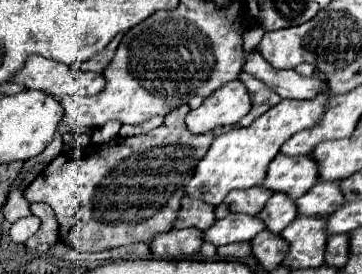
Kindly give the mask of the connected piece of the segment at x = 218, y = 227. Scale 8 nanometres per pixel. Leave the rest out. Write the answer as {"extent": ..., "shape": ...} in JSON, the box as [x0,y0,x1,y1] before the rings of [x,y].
{"extent":[203,213,265,247],"shape":[[[231,213],[225,219],[215,221],[207,231],[203,231],[203,241],[211,243],[215,247],[251,241],[263,229],[265,227],[263,227],[263,221],[259,217]]]}

